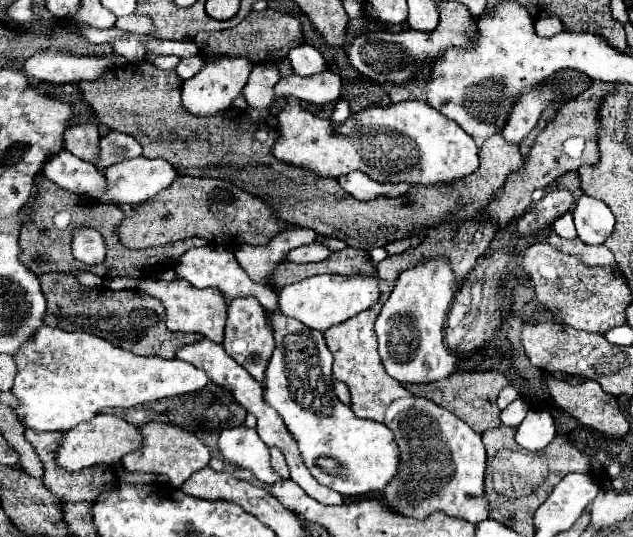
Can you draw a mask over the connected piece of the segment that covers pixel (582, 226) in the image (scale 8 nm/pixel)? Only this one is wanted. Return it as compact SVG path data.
M583 195L577 201L577 207L573 209L573 219L575 219L577 235L585 245L605 243L605 239L613 233L613 225L615 225L611 209L589 195Z

